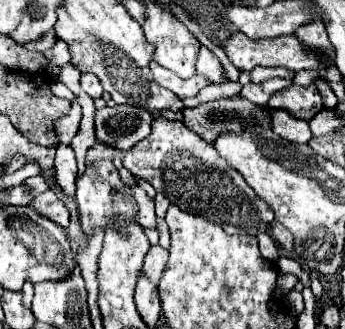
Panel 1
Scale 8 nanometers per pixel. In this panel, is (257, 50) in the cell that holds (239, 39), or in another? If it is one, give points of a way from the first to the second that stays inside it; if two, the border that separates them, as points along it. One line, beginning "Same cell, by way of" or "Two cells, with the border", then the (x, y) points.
Same cell, by way of (250, 45)

